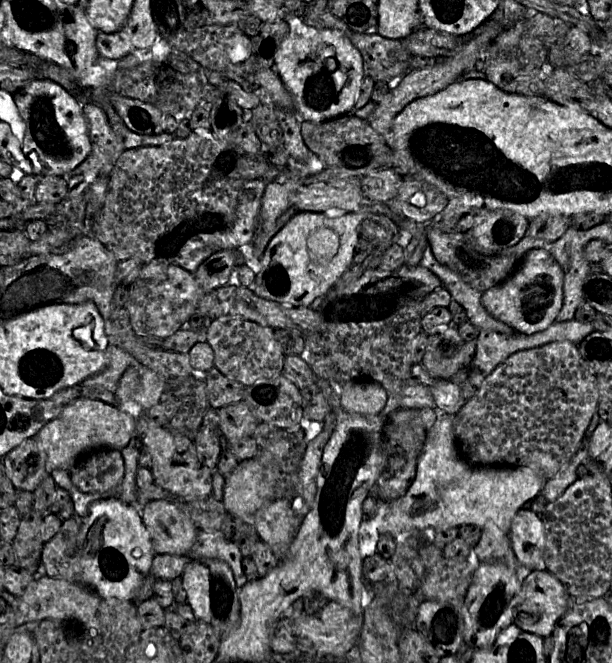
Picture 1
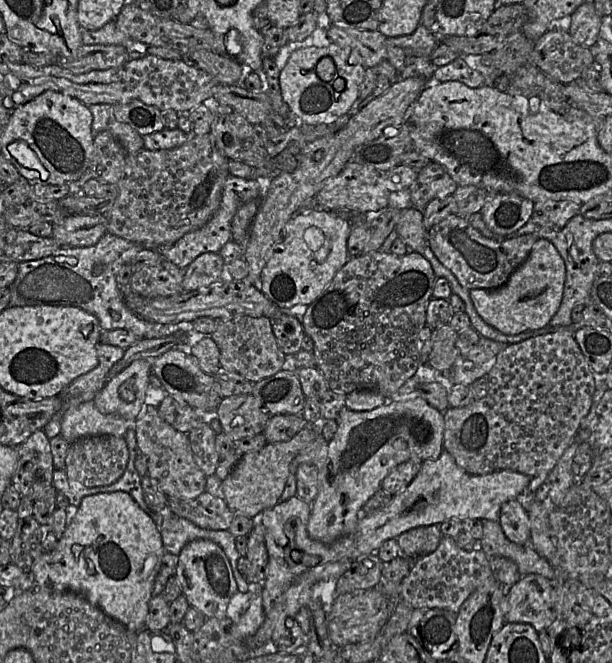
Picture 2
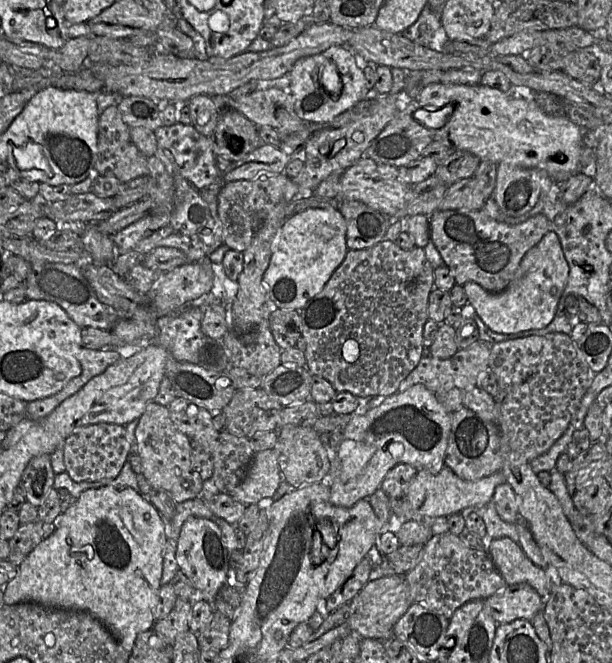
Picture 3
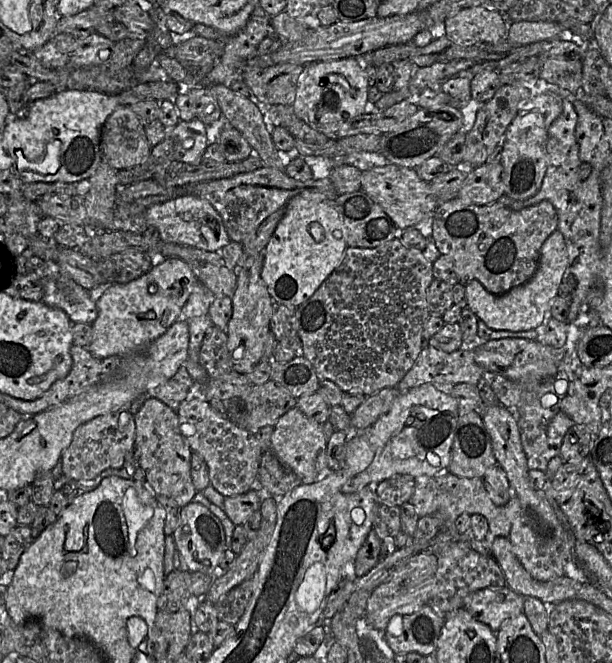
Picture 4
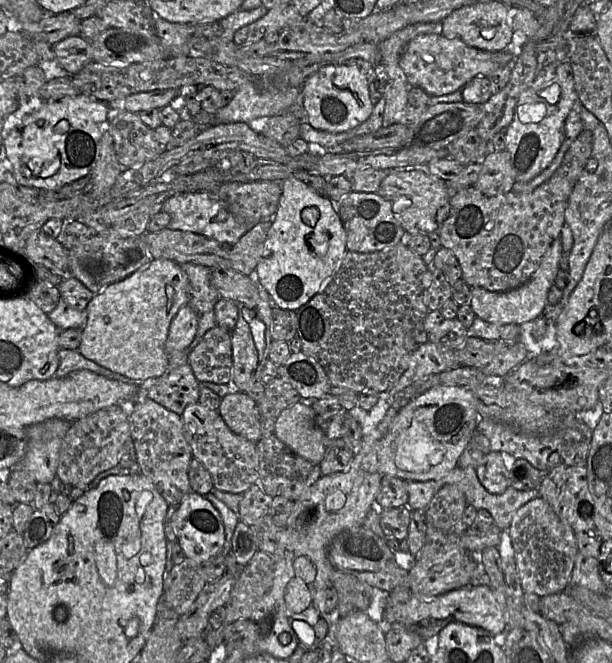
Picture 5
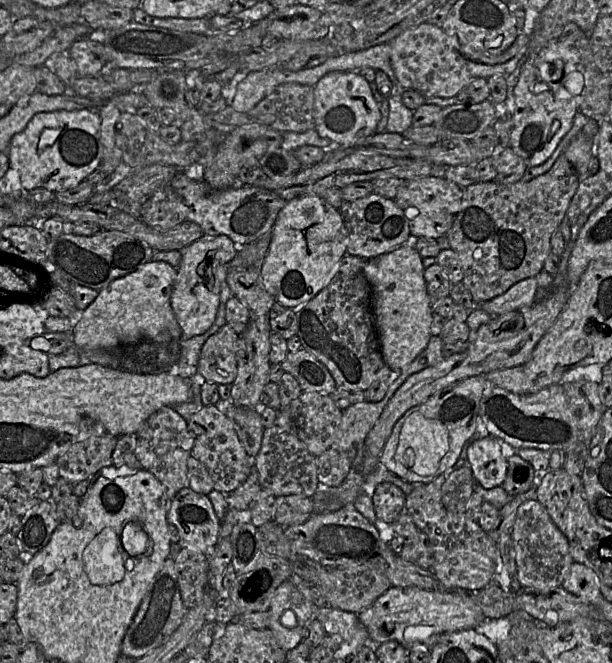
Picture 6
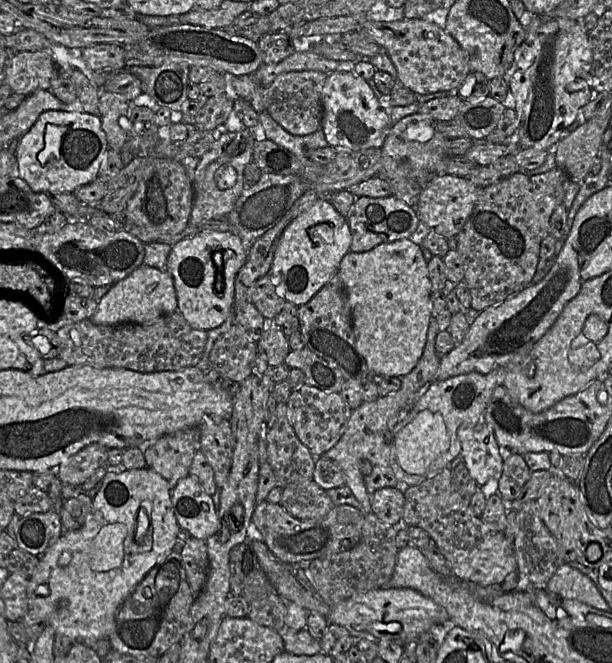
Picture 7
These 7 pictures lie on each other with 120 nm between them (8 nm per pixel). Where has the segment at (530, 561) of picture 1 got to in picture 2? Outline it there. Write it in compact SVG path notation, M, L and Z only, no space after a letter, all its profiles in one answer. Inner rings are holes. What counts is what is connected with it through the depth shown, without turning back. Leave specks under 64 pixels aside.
M511 499L501 505L499 522L506 537L517 544L530 544L530 520L526 509Z

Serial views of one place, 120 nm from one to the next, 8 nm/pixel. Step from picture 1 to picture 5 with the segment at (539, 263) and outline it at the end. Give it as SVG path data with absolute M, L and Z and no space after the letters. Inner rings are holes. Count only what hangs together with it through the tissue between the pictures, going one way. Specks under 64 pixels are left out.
M560 237L552 242L544 254L541 263L532 276L517 288L504 292L491 292L482 287L471 287L471 303L476 317L496 324L522 324L536 319L548 303L547 295L554 284L560 269L560 259L563 253Z

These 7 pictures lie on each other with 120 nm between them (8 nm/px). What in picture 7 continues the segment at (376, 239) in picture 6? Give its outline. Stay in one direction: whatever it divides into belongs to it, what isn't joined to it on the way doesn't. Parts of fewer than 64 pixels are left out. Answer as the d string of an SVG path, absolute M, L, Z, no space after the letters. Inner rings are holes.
M393 195L382 198L357 197L346 218L352 234L352 252L366 252L381 243L409 239L419 224L415 209Z

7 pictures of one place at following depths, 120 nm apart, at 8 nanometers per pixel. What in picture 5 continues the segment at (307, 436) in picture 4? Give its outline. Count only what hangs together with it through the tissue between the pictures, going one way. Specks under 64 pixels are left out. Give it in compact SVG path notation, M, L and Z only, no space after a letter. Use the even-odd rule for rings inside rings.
M300 400L281 411L275 421L274 435L302 458L319 464L329 439L316 422L309 402Z

